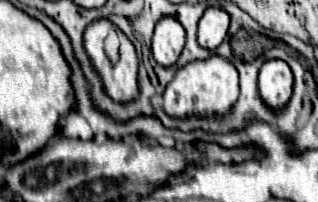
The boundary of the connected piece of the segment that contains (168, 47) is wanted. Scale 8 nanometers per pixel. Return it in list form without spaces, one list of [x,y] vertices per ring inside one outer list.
[[[162,17],[156,23],[156,29],[152,37],[152,56],[156,63],[170,67],[176,63],[182,47],[184,47],[184,27],[176,17]]]

